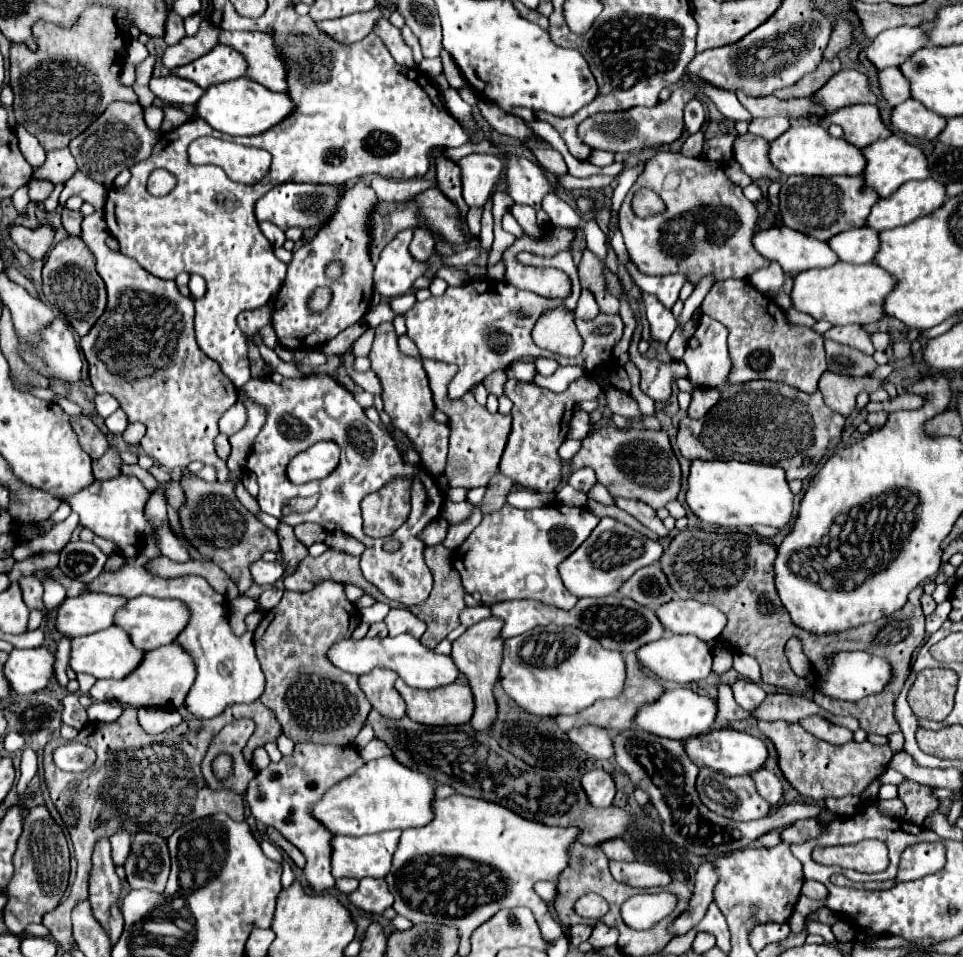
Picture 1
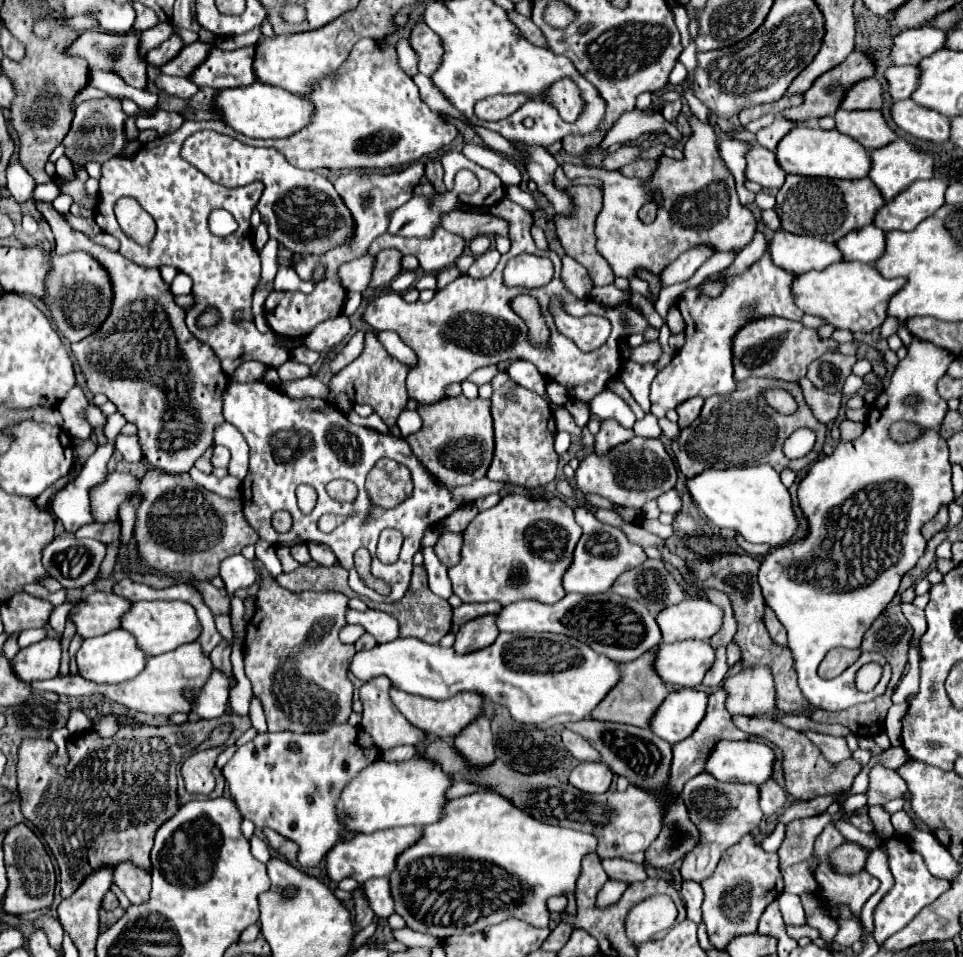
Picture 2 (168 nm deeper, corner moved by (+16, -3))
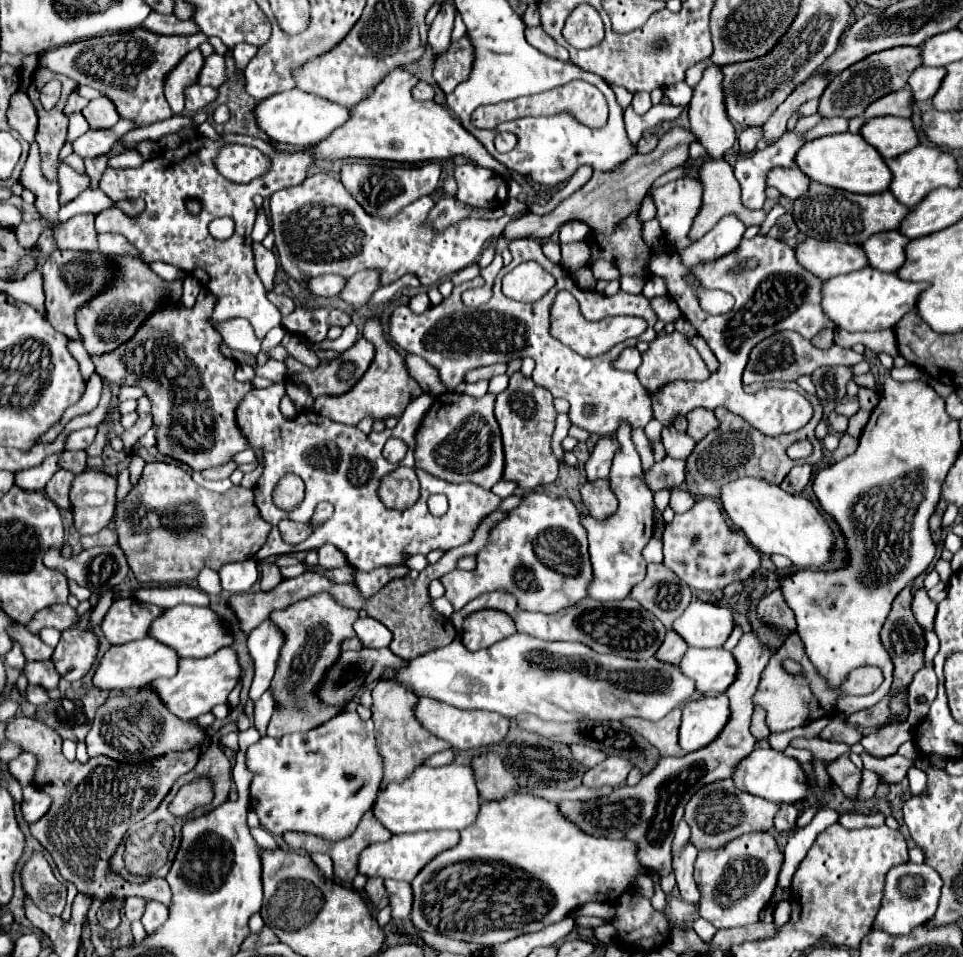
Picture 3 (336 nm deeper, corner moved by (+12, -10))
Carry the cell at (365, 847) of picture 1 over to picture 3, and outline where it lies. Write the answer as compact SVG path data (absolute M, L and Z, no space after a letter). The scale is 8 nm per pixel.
M424 831L424 833L402 833L394 835L386 843L372 843L366 847L360 855L360 867L358 871L366 877L382 877L382 879L400 879L400 881L412 881L420 867L428 863L428 859L440 855L442 851L454 847L460 841L460 831Z

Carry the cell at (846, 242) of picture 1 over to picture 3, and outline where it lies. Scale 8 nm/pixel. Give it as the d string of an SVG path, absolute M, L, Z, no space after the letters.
M884 231L884 235L872 235L868 243L864 243L864 251L868 255L868 263L874 269L896 273L906 261L906 245L910 239L900 231Z

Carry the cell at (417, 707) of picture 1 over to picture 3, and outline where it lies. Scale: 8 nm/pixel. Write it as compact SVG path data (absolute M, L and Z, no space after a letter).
M420 697L416 705L416 717L420 717L420 723L424 723L424 727L432 735L448 741L454 749L460 749L460 751L470 751L470 749L480 749L480 747L500 743L508 735L508 725L510 725L510 719L504 715L496 715L492 711L456 709L448 703L442 703L438 699L428 699L428 697Z

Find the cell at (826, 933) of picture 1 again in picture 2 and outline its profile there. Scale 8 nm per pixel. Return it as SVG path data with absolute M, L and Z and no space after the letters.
M780 894L778 896L778 904L780 904L780 912L784 916L784 922L788 926L804 926L806 924L806 916L804 916L804 908L798 896L794 894Z

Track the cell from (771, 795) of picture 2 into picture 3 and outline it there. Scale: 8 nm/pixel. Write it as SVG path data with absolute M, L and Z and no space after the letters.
M784 803L784 805L780 805L780 813L774 819L774 827L778 831L790 831L796 827L796 819L798 819L796 807L790 803Z

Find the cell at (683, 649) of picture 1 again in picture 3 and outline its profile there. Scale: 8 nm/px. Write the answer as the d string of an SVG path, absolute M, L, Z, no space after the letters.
M688 649L680 661L680 669L696 681L698 693L724 693L736 679L738 663L726 649Z

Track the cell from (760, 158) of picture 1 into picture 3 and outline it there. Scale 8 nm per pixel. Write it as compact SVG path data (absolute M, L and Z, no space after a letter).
M776 167L768 173L768 187L776 187L784 197L794 201L804 193L808 193L810 177L804 175L798 167L792 167L792 169Z

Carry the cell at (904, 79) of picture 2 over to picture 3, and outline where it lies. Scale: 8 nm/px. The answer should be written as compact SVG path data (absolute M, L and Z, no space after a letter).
M918 67L908 79L908 85L914 93L914 99L916 101L932 99L936 95L936 91L940 89L944 75L946 75L944 67Z

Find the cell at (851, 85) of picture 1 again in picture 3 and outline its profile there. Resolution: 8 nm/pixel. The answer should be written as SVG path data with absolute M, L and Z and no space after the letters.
M902 89L892 95L886 95L878 101L874 101L866 111L864 117L880 117L880 115L896 115L896 117L912 117L912 91Z

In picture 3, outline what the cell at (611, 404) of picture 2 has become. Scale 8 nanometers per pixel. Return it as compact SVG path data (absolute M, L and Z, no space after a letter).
M620 427L616 439L620 449L614 455L610 469L610 489L618 499L618 511L600 523L596 519L588 519L582 515L582 523L588 531L590 543L590 559L594 567L594 581L588 587L588 595L596 601L618 601L628 597L632 587L646 577L646 561L642 557L644 545L650 541L654 533L654 517L652 517L652 491L646 487L640 469L640 455L630 441L630 427Z

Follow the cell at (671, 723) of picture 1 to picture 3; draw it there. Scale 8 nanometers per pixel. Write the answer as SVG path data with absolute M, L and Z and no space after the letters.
M726 695L692 699L684 705L680 725L680 747L688 753L710 745L730 719L730 701Z

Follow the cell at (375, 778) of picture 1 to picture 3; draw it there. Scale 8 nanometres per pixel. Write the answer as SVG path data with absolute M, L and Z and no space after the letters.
M464 765L446 767L418 767L404 783L388 785L374 803L376 819L394 835L432 831L432 829L464 829L480 811L480 795L476 789L474 769Z

